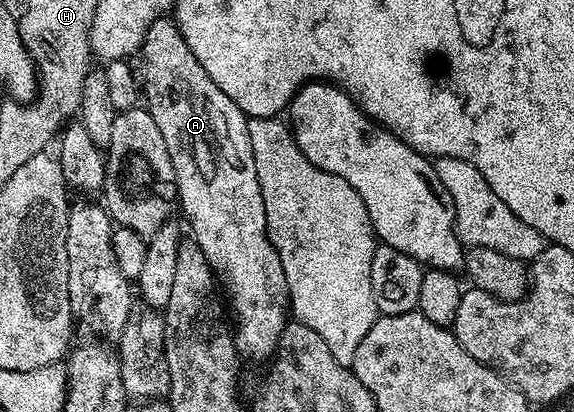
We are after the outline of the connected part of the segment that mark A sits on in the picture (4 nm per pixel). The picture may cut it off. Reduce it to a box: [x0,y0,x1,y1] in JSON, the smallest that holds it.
[142,16,288,360]

